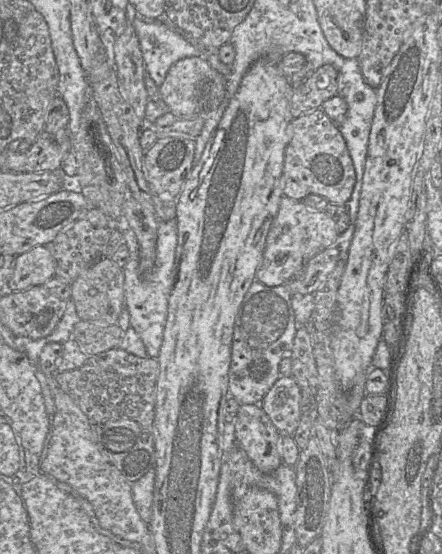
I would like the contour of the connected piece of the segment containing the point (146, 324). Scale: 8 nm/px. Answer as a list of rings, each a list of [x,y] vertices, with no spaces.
[[[176,220],[159,222],[155,266],[151,274],[146,278],[142,278],[139,273],[139,245],[135,233],[125,227],[124,223],[118,223],[117,229],[122,231],[123,242],[127,245],[129,250],[129,261],[123,268],[123,273],[125,308],[127,308],[129,312],[130,326],[142,340],[148,356],[152,359],[156,359],[163,342],[169,296],[176,280],[176,248],[178,234]]]

